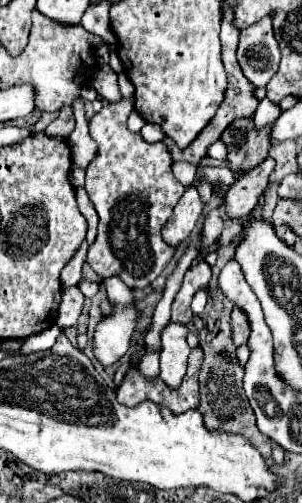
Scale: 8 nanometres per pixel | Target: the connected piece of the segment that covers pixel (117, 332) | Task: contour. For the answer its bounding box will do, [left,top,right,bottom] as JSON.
[94,278,136,366]

